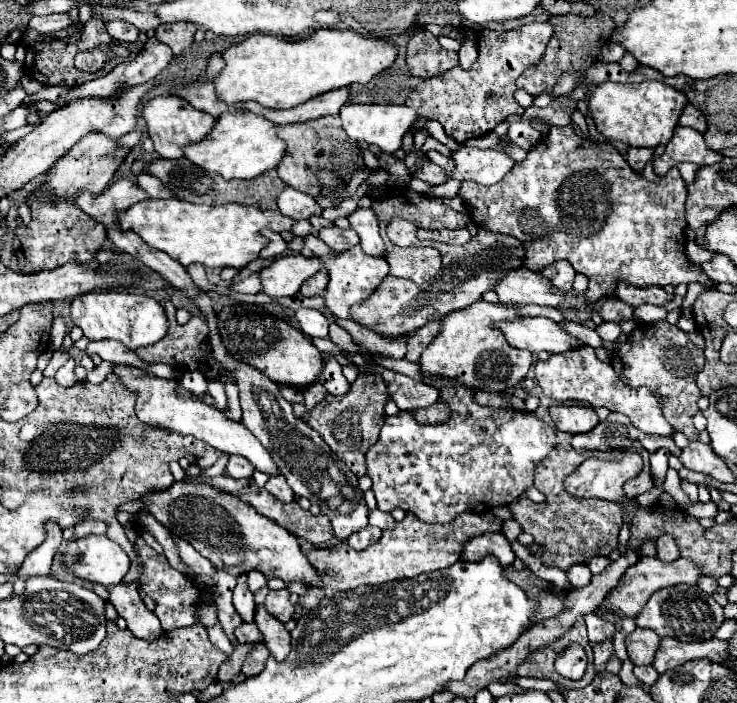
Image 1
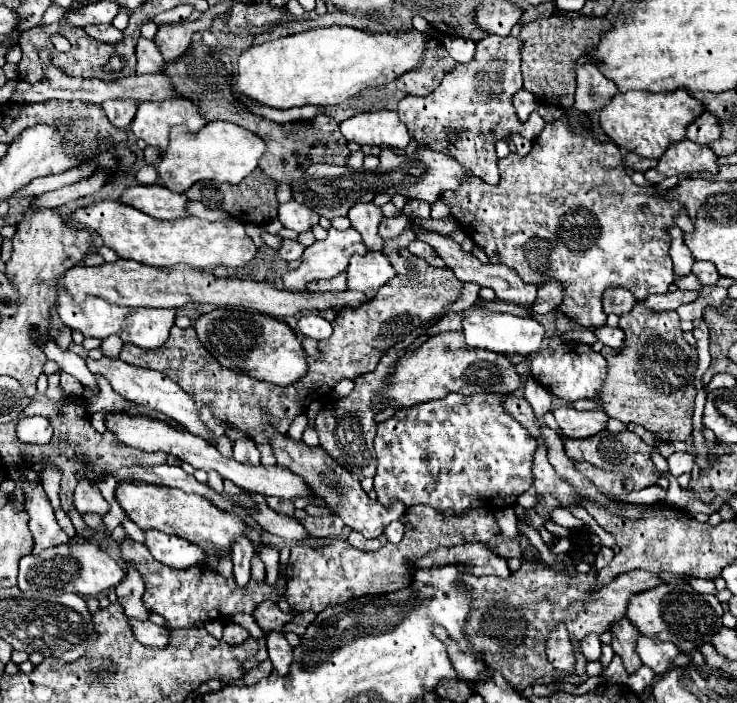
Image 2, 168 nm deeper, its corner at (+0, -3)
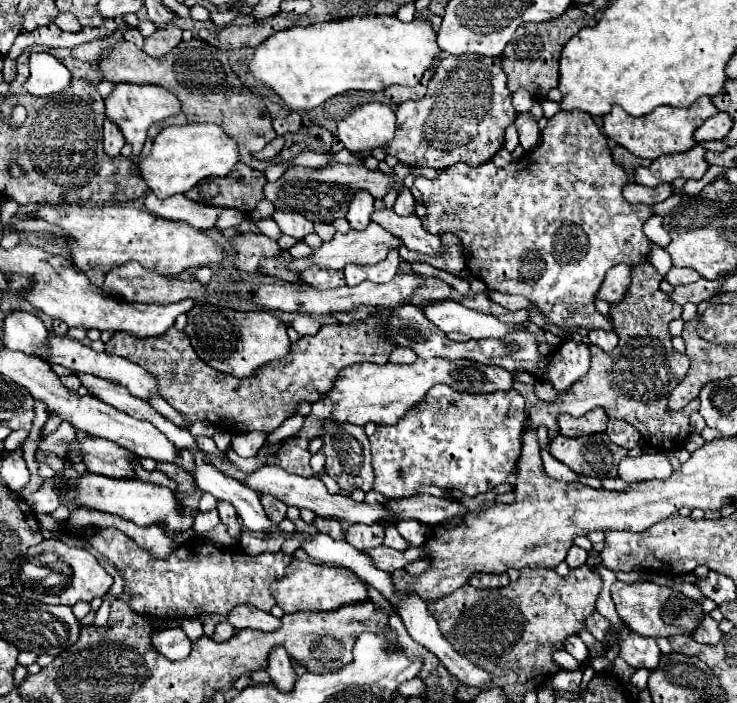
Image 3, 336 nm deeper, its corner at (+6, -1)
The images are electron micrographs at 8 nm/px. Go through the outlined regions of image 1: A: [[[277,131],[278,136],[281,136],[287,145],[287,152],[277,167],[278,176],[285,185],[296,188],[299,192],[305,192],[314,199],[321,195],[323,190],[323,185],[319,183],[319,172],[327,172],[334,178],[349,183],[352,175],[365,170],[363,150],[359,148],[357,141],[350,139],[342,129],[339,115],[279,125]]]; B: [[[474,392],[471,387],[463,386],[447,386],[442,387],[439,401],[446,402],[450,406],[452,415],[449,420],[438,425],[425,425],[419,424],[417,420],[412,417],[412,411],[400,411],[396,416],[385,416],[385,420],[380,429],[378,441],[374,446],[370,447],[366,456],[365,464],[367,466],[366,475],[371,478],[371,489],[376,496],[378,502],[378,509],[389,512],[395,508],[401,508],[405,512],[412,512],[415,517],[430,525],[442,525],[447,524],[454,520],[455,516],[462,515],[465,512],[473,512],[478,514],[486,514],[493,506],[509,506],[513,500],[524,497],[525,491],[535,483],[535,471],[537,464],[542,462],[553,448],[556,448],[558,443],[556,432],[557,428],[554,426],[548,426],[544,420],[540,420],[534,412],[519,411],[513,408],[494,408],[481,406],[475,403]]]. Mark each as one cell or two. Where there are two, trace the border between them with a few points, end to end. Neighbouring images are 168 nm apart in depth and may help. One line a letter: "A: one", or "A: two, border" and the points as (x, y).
A: one
B: one

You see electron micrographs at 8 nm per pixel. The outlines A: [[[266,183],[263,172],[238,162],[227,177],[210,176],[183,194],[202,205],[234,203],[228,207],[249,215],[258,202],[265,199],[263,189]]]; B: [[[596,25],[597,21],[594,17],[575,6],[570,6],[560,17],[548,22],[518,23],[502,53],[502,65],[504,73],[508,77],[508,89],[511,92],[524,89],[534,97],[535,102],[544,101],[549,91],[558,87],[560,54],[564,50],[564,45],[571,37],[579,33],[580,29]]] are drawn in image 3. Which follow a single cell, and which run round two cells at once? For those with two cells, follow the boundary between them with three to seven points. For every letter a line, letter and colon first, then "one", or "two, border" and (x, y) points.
A: one
B: one

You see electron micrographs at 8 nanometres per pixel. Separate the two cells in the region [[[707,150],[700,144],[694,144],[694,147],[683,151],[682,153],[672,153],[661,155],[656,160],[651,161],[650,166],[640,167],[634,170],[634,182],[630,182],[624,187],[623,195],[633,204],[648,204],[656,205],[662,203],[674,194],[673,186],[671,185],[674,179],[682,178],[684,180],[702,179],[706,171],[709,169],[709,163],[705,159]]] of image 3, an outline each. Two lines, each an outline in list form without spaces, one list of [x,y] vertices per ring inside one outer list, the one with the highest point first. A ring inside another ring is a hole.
[[[694,144],[694,147],[682,153],[661,155],[651,161],[650,166],[636,168],[634,182],[655,187],[660,183],[672,184],[679,177],[684,180],[702,179],[709,169],[705,153],[707,150],[702,145]]]
[[[630,182],[624,187],[623,195],[633,204],[648,204],[656,205],[656,203],[662,203],[674,194],[673,186],[669,183],[660,183],[655,187],[648,187],[645,185],[639,185],[636,182]]]

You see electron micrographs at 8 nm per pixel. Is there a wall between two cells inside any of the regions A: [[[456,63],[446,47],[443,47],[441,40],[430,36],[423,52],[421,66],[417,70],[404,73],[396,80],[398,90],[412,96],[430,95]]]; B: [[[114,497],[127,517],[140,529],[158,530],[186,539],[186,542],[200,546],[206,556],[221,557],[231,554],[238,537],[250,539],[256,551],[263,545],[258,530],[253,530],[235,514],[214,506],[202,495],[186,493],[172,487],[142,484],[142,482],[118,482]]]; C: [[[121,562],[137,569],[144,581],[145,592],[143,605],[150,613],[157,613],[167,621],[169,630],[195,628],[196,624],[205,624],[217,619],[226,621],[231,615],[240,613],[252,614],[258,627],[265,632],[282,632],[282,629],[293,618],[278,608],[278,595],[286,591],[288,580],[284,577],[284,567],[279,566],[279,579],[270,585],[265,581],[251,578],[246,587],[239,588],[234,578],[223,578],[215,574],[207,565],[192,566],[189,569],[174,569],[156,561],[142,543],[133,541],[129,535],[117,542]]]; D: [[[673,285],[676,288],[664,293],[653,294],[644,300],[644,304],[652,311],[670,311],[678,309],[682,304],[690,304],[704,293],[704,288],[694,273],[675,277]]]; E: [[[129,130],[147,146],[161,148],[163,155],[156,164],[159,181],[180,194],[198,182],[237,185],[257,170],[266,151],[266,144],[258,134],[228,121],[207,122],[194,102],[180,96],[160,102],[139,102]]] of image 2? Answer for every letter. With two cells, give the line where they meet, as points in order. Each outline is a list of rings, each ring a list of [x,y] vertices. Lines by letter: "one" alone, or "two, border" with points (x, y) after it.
A: one
B: one
C: two, border (277, 604), (272, 598), (262, 600), (251, 611), (252, 613)
D: two, border (676, 288), (690, 289), (703, 289)
E: two, border (207, 122), (194, 131), (184, 125), (174, 125), (169, 131), (166, 148), (162, 151)

